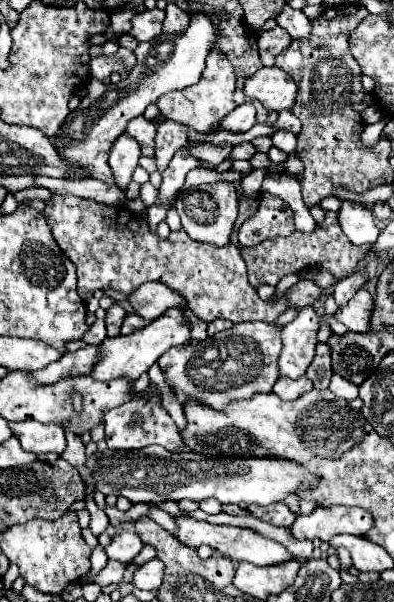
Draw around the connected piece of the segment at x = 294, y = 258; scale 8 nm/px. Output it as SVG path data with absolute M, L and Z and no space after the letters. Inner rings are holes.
M247 197L239 199L239 217L235 221L235 229L231 233L231 243L235 243L235 247L239 247L243 261L247 263L247 273L249 273L249 283L253 287L259 287L263 283L267 285L277 285L279 279L283 275L291 275L291 273L299 273L307 267L323 267L327 269L335 279L343 279L349 277L359 261L365 259L365 253L369 251L370 245L357 246L353 245L347 237L345 237L339 223L337 223L337 213L325 213L325 221L317 223L317 227L311 233L301 233L295 231L289 237L279 237L279 239L265 239L263 243L255 245L255 247L243 247L239 245L237 239L237 231L243 225L243 221L251 219L251 215L255 215L259 207L259 199L249 201Z

